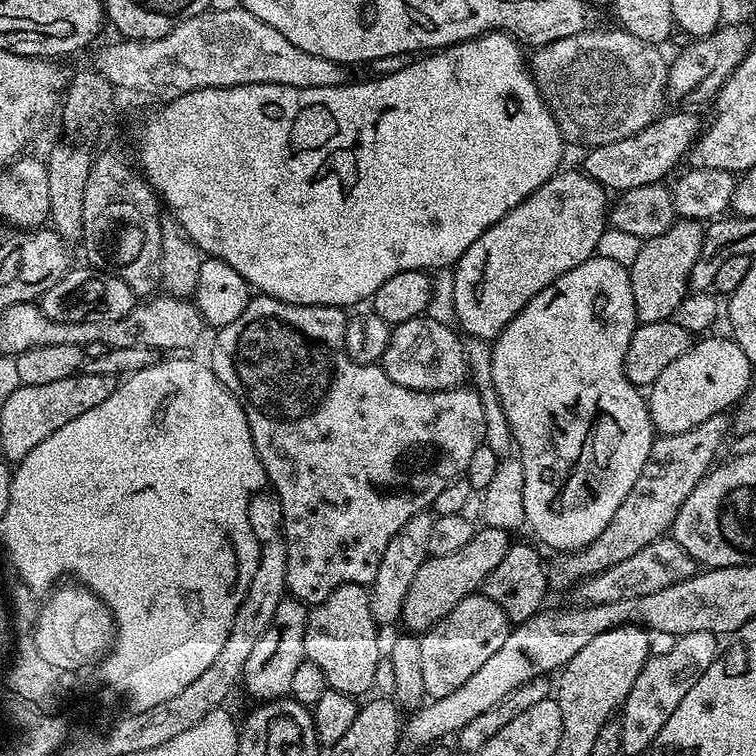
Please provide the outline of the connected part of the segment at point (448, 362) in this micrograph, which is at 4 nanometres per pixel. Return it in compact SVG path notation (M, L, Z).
M427 314L395 325L382 361L384 373L398 382L398 386L419 392L447 392L450 388L461 387L468 364L464 361L464 348L452 330Z

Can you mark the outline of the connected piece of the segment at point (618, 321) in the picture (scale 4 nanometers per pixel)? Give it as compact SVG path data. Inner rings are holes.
M594 255L582 266L574 266L574 270L566 270L546 290L542 290L537 296L532 296L530 302L518 313L513 320L505 326L502 334L491 341L492 354L492 388L495 399L500 401L502 410L506 416L508 428L512 431L514 448L517 448L518 459L525 470L525 521L527 527L532 527L532 532L548 548L557 548L560 554L577 551L585 548L614 518L618 506L622 506L626 494L638 482L638 474L642 474L642 466L650 458L654 429L652 416L648 413L648 406L641 389L632 384L624 373L624 359L626 350L630 346L630 338L638 326L636 311L634 310L634 294L630 290L632 281L629 269L624 268L618 262L610 262L610 258L602 258Z

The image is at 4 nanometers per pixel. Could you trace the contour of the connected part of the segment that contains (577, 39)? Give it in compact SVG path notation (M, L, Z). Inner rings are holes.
M589 30L582 34L570 34L570 38L558 38L558 42L537 48L530 56L532 81L552 111L565 141L572 143L573 140L576 144L584 144L585 149L630 138L630 134L638 134L638 130L659 120L665 111L664 100L666 101L668 91L669 61L664 60L657 45L642 42L642 38L634 38L634 34L623 30L596 31Z

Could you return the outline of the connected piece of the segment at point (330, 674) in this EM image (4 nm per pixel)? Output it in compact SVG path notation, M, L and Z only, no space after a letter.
M343 584L309 611L304 655L308 662L322 670L327 687L360 698L373 691L374 672L382 657L376 631L378 625L371 616L369 589L362 584Z

